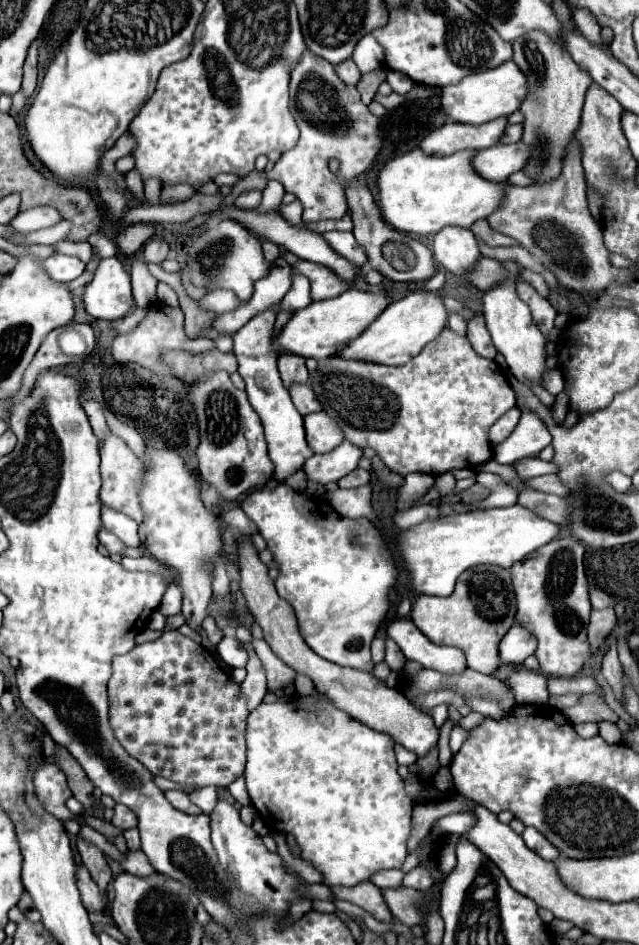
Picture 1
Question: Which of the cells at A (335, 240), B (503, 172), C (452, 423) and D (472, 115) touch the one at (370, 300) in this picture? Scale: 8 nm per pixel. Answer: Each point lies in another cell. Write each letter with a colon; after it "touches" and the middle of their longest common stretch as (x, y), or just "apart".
A: apart
B: apart
C: touches (327, 357)
D: apart

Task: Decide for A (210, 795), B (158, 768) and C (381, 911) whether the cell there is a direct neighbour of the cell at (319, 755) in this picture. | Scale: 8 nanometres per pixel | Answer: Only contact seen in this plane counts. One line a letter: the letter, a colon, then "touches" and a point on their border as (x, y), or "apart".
A: apart
B: touches (245, 743)
C: touches (347, 885)

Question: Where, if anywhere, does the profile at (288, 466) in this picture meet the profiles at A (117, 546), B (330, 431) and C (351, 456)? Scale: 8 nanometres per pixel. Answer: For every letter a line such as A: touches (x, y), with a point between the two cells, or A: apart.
A: apart
B: touches (305, 436)
C: touches (307, 459)

